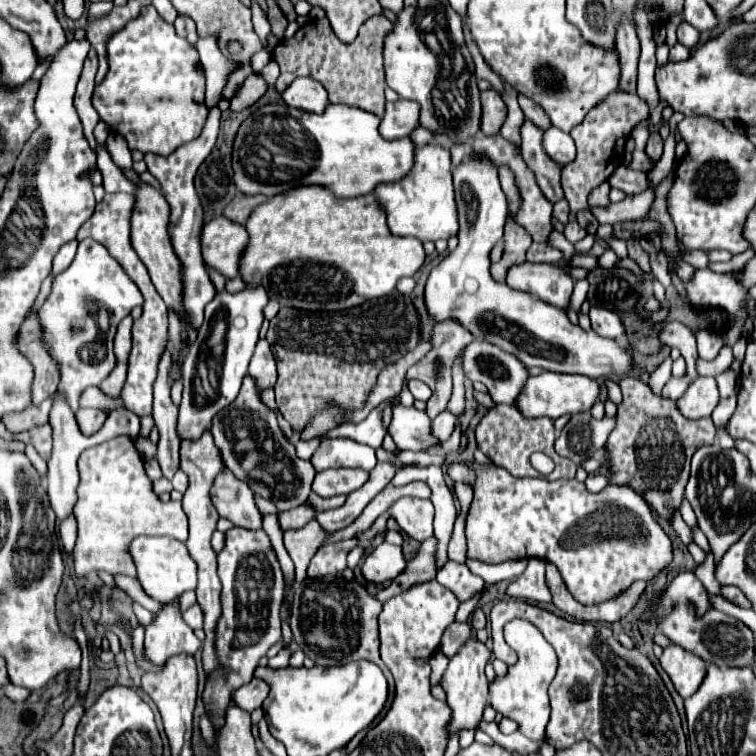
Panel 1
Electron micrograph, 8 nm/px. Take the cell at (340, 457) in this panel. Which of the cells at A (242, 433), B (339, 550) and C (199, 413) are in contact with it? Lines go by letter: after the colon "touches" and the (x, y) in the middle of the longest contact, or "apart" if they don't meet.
A: touches (313, 465)
B: apart
C: apart

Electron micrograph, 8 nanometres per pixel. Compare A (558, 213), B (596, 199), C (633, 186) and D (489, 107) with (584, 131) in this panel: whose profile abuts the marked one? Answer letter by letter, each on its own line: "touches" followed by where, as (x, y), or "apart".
A: touches (569, 209)
B: touches (600, 184)
C: touches (613, 171)
D: apart

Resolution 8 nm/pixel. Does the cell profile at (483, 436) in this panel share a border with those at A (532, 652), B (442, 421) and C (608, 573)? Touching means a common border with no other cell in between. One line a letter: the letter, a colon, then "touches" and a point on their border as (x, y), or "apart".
A: apart
B: apart
C: touches (510, 473)

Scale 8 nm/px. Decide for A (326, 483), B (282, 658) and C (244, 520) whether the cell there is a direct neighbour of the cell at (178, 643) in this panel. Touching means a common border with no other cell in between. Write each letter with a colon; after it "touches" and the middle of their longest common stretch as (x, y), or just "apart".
A: apart
B: apart
C: apart

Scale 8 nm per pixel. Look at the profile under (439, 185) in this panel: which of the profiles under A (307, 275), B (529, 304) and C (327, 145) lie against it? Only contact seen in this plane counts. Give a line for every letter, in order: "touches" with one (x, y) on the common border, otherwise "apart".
A: touches (388, 224)
B: touches (455, 201)
C: touches (399, 179)

